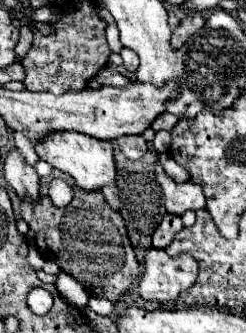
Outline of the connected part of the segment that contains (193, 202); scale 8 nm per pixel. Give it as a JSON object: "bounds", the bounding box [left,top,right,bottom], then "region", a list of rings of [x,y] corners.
{"bounds":[155,162,205,216],"region":[[[159,162],[155,166],[155,174],[157,174],[157,182],[163,190],[163,200],[165,200],[167,212],[181,216],[185,210],[205,208],[205,196],[203,196],[203,190],[199,184],[175,182],[173,178],[167,176],[167,172],[163,170],[163,166]]]}

